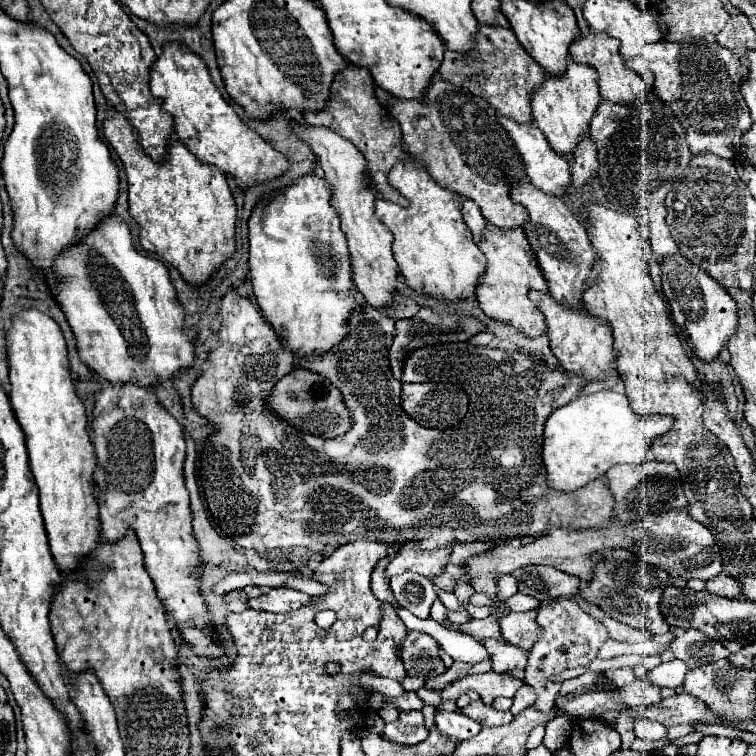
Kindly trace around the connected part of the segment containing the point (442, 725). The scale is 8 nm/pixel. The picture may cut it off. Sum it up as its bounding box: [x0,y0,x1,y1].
[435,711,481,739]

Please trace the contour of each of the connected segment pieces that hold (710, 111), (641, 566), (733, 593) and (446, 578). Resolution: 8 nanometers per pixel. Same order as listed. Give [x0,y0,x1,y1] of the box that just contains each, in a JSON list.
[[625,41,751,159],[579,549,669,627],[705,573,741,597],[433,572,456,591]]

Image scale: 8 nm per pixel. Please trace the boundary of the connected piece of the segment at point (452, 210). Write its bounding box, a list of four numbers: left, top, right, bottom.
[375,157,487,299]

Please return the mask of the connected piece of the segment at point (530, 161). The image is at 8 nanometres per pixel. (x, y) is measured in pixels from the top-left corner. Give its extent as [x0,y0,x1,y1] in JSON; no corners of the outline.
[497,113,571,195]

